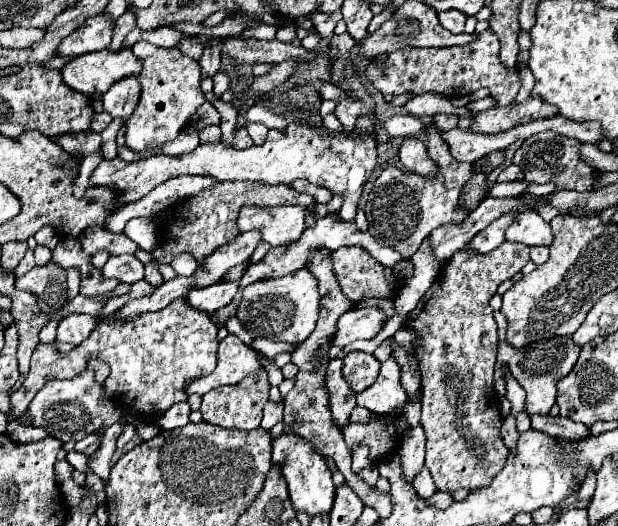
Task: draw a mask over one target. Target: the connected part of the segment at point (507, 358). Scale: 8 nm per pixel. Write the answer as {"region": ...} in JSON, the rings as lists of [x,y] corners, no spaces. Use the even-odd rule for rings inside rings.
{"region":[[[553,337],[553,339],[545,339],[545,341],[537,341],[531,343],[527,347],[521,349],[513,349],[505,339],[499,345],[499,353],[497,357],[509,365],[511,375],[517,379],[517,383],[525,389],[527,397],[525,397],[525,411],[527,415],[547,415],[549,409],[555,403],[555,385],[559,379],[563,379],[573,365],[577,363],[579,357],[579,347],[573,347],[571,337]]]}

